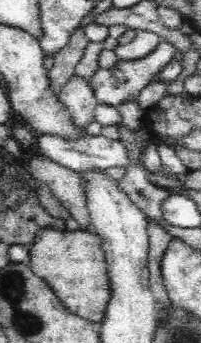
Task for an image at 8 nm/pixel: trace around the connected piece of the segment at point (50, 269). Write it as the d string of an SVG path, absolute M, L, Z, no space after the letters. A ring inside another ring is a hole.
M41 229L30 245L28 265L34 275L40 276L64 304L66 310L92 323L102 323L110 302L110 278L108 278L105 253L101 239L91 230Z

